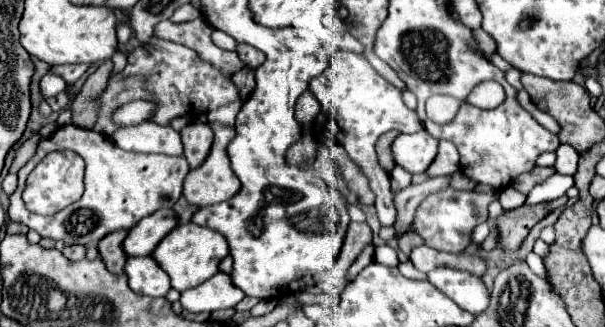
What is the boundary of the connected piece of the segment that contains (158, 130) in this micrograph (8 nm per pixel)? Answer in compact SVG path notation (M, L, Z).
M143 122L139 126L119 128L111 140L131 152L143 154L165 154L165 156L183 156L181 134L171 126L159 126L155 122Z

